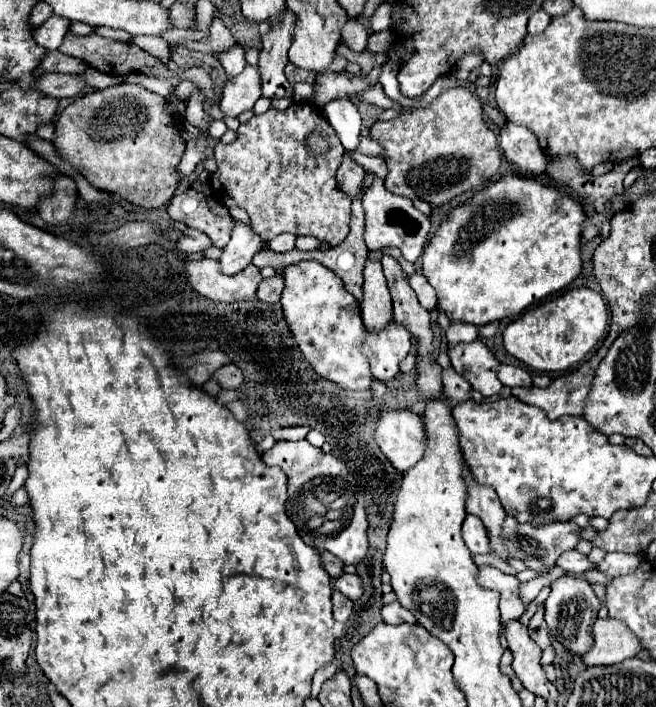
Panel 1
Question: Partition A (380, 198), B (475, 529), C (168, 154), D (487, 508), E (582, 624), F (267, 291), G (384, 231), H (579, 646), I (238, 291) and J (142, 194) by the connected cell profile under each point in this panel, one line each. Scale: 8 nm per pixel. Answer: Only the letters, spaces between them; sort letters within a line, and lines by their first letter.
A G
B
C J
D
E H
F
I

